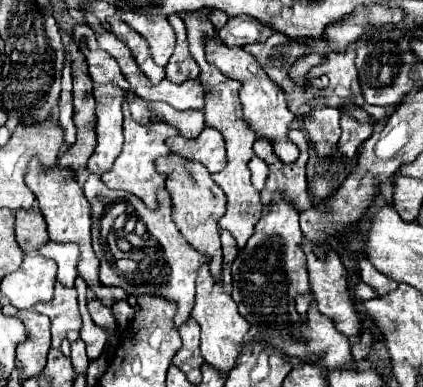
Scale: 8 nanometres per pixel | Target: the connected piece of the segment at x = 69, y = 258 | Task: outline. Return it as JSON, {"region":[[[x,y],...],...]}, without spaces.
{"region":[[[47,242],[43,248],[39,248],[39,254],[45,258],[51,258],[57,262],[57,280],[73,288],[73,282],[77,278],[77,260],[79,260],[79,246],[77,244],[57,244],[57,242]]]}

